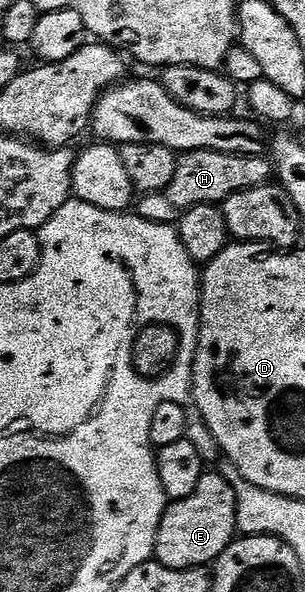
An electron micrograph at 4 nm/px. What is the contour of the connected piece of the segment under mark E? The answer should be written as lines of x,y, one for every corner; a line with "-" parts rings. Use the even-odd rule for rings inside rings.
217,471
203,472
196,491
188,499
170,501
162,517
154,557
164,567
196,569
209,566
235,540
237,501
232,487

